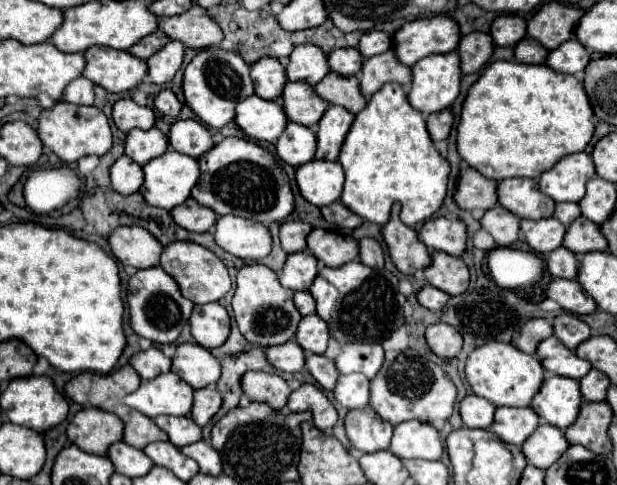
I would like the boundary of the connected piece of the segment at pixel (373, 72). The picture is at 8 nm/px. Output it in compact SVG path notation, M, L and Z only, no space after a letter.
M394 50L364 60L360 70L360 90L366 100L388 82L398 82L406 88L412 84L412 70L396 58Z

